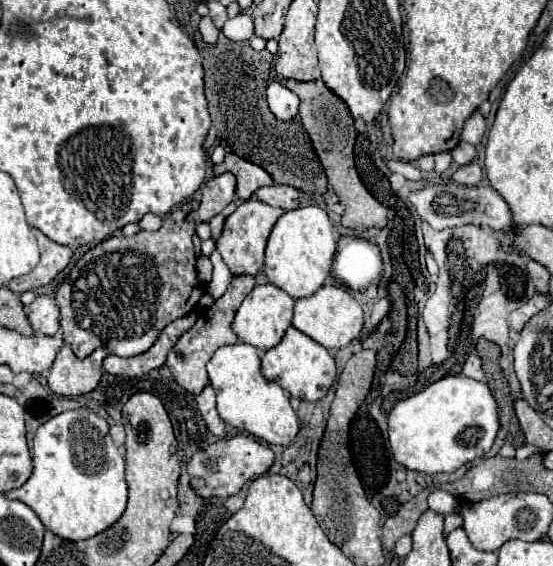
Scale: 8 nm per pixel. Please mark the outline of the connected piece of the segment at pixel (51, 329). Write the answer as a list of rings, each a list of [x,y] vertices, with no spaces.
[[[48,295],[36,297],[36,301],[30,307],[26,307],[26,315],[32,329],[40,335],[56,335],[60,331],[58,305]]]

